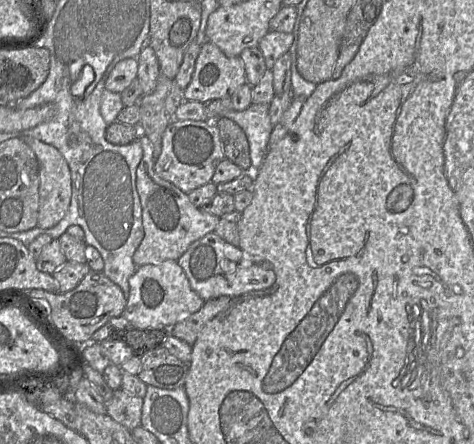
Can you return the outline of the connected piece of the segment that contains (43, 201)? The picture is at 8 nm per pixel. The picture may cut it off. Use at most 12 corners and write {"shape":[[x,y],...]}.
{"shape":[[21,139],[39,165],[37,226],[66,215],[71,172],[62,154],[38,139]]}

